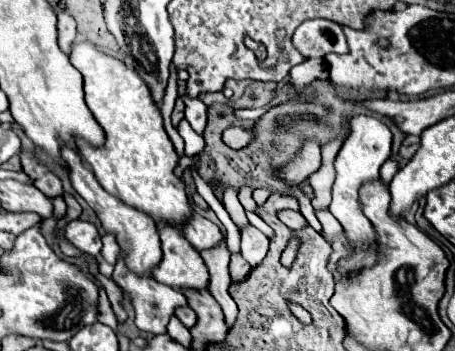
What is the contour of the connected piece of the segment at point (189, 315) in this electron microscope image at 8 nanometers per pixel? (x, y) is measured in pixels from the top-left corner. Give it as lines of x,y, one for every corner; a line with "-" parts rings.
179,307
179,309
175,311
175,315
179,317
179,321
181,321
185,327
193,327
197,321
196,313
191,307

